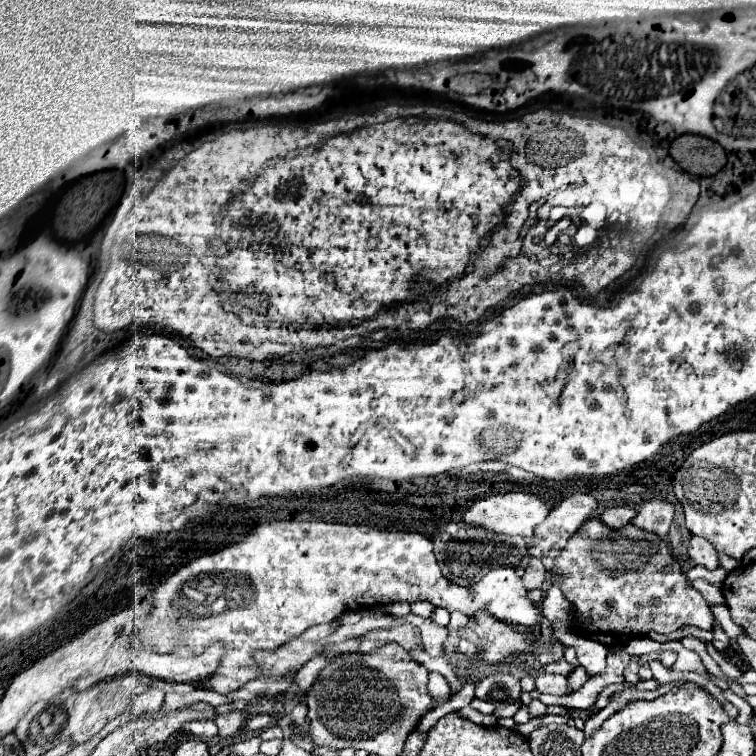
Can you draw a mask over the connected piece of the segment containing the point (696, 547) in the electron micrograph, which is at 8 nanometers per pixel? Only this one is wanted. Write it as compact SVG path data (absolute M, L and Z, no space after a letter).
M692 537L690 539L690 545L688 545L688 555L694 563L698 565L704 565L708 569L716 569L718 567L718 557L716 557L716 549L706 541L706 539L700 539L700 537Z

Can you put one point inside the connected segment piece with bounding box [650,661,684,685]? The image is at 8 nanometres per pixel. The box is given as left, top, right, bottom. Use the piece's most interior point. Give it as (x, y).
(662, 674)

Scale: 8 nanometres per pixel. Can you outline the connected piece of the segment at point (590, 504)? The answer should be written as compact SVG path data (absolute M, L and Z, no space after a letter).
M574 493L572 497L564 499L558 507L554 507L544 523L540 523L532 535L532 541L526 539L528 553L538 557L546 571L552 571L554 559L564 549L566 541L578 531L578 527L594 515L598 503L594 497L584 493Z

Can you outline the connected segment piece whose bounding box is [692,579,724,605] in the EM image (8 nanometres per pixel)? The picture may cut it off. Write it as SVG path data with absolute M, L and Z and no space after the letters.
M696 579L696 581L692 581L692 587L694 587L696 591L700 591L700 593L704 595L704 599L708 599L712 605L718 605L718 603L724 601L722 591L720 591L718 587L710 585L710 583L704 581L704 579Z

